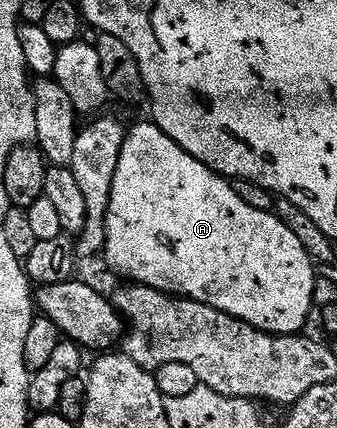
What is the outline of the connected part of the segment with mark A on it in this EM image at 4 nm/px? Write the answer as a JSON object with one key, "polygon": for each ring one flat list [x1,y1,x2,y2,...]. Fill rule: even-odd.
{"polygon":[[148,123,149,125,137,125,134,129,130,128,125,134,125,142,123,143,123,151,119,154,119,167,115,167,115,183,111,187,111,203,109,204,109,214,105,220,105,248,103,250,103,258,118,273,121,277,126,277,126,282,136,283,139,285,146,285,152,289,157,289,161,293,167,293,175,297,186,297,189,301,198,301,204,305,210,305,215,307,219,311,223,311,227,315,232,317,238,317,241,321,246,321,251,327,258,329,263,333,274,333,279,337,287,337,290,335,297,335,302,332,301,329,309,321,309,312,313,309,313,293,315,297,315,290,318,288,319,282,317,283,317,273,315,270,315,262,309,257,307,251,304,250,303,244,295,237,295,233,291,231,291,227,284,224,281,218,278,217,276,212,264,213,259,211,255,207,251,207,247,203,243,203,243,199,239,199,239,195,233,190,232,184,226,178,221,177,218,173,213,172,212,169,208,169,203,163,199,163,199,159,195,159,187,151,183,151,179,148,168,135,164,133,156,123]]}

